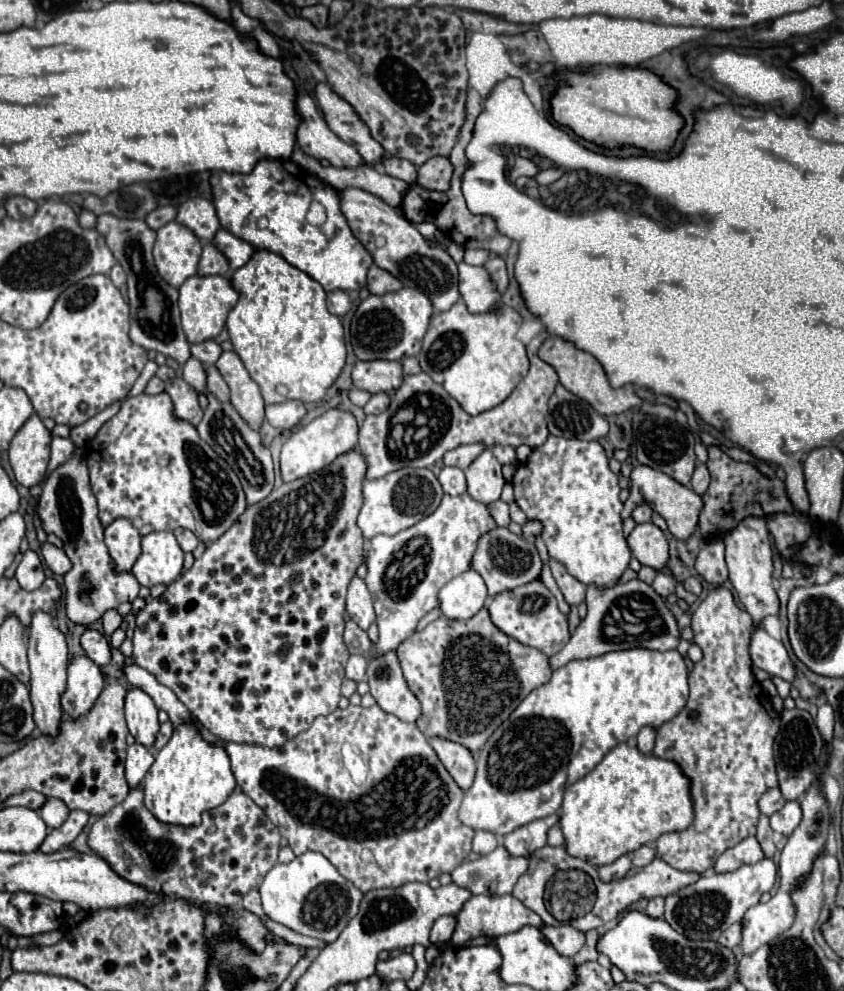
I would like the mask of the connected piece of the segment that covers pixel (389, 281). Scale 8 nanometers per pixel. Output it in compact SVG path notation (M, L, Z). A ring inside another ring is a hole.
M372 265L372 269L368 271L368 289L370 289L370 293L384 295L388 291L402 289L402 283L394 275L390 275L386 269L380 269L378 265Z

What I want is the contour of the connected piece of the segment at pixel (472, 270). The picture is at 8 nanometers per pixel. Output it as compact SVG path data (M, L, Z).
M468 263L458 265L460 271L460 293L470 313L488 313L498 309L500 291L492 285L488 271L484 267L474 267Z

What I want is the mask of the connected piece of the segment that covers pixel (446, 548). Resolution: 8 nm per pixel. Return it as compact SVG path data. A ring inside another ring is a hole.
M468 493L462 495L444 495L442 503L438 505L438 509L424 517L422 521L418 521L416 525L388 537L388 535L376 535L374 539L370 539L370 549L368 549L368 559L366 559L366 567L368 567L368 575L366 575L366 585L370 589L370 595L374 599L374 611L376 611L376 623L378 623L378 643L376 649L382 651L392 651L400 645L400 641L404 641L406 637L410 637L414 633L416 623L434 607L438 607L438 591L456 575L468 571L472 567L472 557L476 553L478 547L478 539L482 535L486 535L488 531L492 531L496 527L494 517L490 513L490 509L484 503L474 501Z

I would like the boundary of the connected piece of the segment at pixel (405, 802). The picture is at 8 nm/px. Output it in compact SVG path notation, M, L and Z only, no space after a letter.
M126 663L122 665L122 673L130 687L148 693L154 705L168 713L172 725L178 727L194 723L206 743L226 749L236 785L264 809L268 819L278 827L280 835L288 839L294 855L320 851L340 871L340 875L354 883L360 891L400 887L410 881L428 883L442 873L452 873L468 857L474 829L462 827L458 819L462 791L452 781L450 773L444 769L416 723L404 723L398 717L384 713L378 705L370 709L348 705L346 709L336 709L326 717L318 717L310 729L274 749L250 743L232 743L204 729L190 715L186 705L168 687L160 685L146 669L136 663Z

